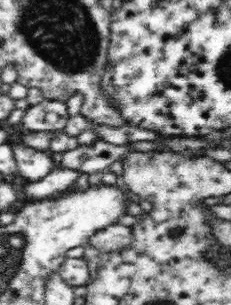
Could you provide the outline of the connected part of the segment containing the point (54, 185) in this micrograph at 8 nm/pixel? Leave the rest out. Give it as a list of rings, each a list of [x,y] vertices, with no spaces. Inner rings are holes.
[[[56,166],[44,179],[35,182],[28,181],[22,190],[28,199],[40,200],[51,196],[54,192],[63,192],[65,189],[75,187],[78,177],[80,177],[78,171]]]

